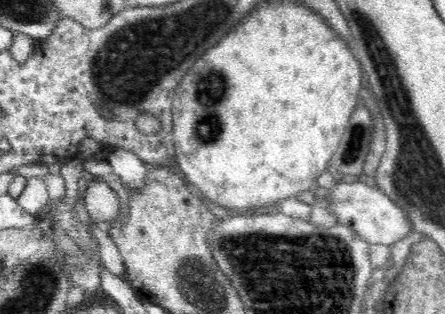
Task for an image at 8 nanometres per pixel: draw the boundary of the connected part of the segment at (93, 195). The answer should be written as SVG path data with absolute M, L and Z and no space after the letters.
M103 178L87 181L83 197L90 218L104 228L119 214L117 193Z

